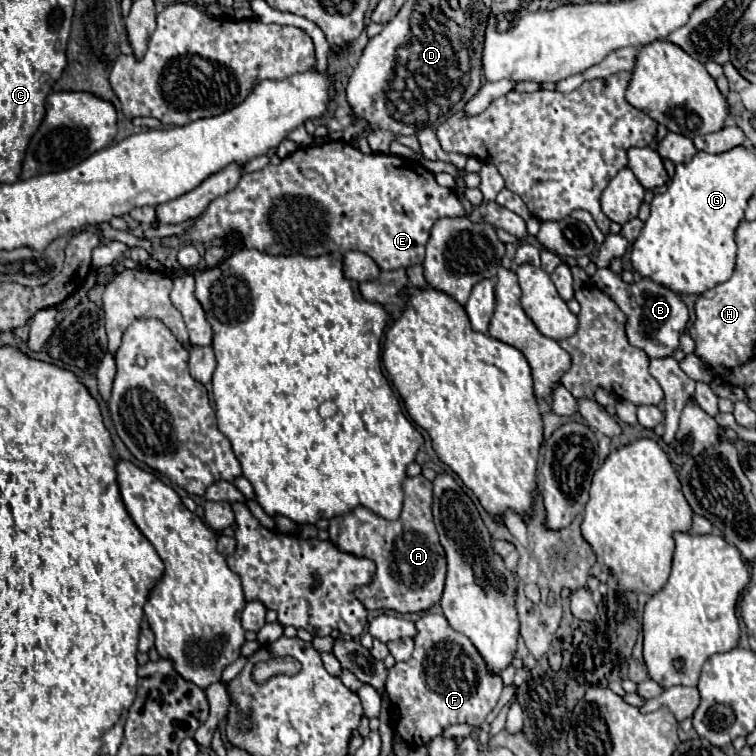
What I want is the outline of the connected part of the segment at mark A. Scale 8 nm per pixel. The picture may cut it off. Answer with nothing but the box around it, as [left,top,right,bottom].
[328,474,446,614]

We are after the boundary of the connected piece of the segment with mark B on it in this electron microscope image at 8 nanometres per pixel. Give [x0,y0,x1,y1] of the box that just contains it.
[612,278,690,358]

